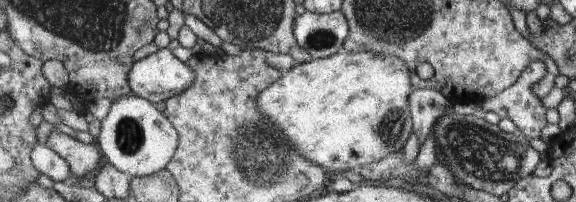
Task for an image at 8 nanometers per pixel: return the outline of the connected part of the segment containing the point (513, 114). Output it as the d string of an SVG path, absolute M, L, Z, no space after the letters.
M539 60L531 62L517 77L517 80L490 99L477 101L482 108L478 113L495 112L499 119L509 118L518 132L529 140L539 138L545 126L544 111L547 110L533 94L532 87L545 75L545 65Z

